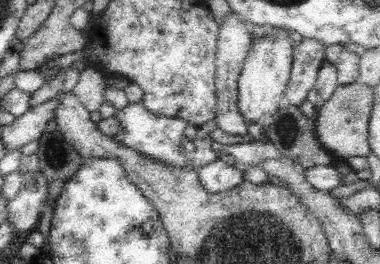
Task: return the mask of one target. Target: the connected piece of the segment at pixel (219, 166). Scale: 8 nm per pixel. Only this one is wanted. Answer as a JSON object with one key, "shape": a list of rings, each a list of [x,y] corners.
{"shape":[[[221,159],[201,166],[197,169],[199,182],[202,187],[210,193],[222,193],[236,187],[244,180],[244,170],[239,166],[228,165]]]}

